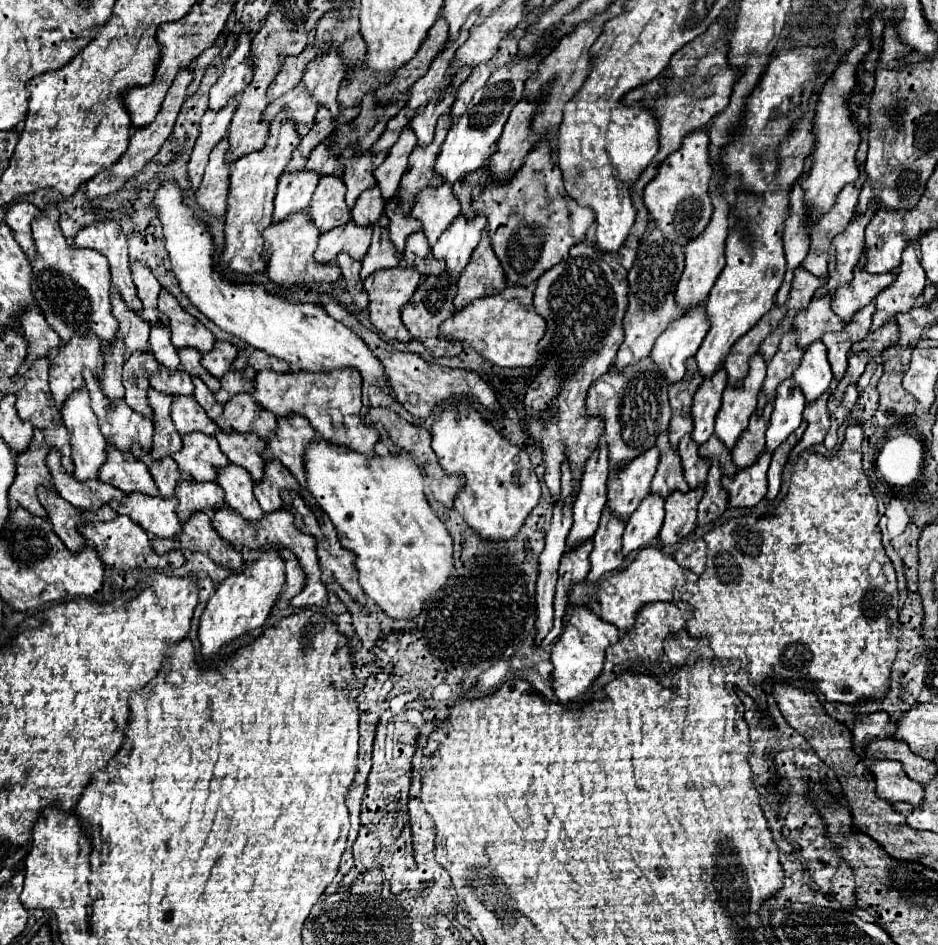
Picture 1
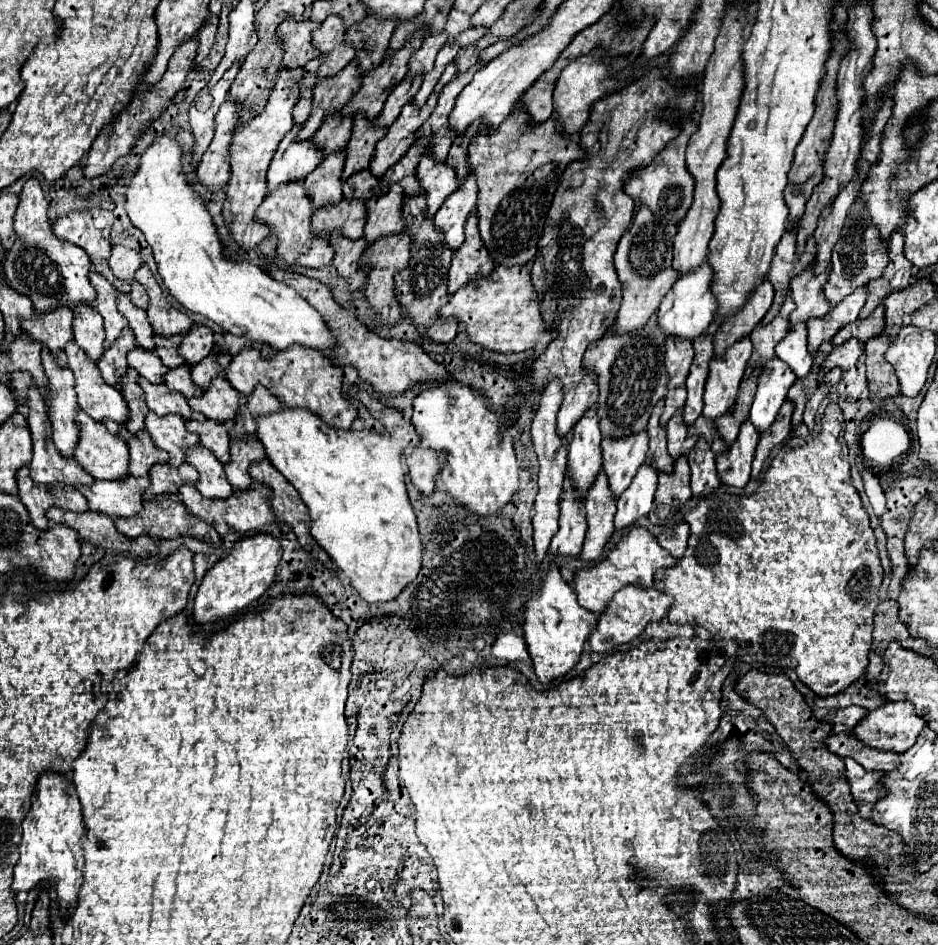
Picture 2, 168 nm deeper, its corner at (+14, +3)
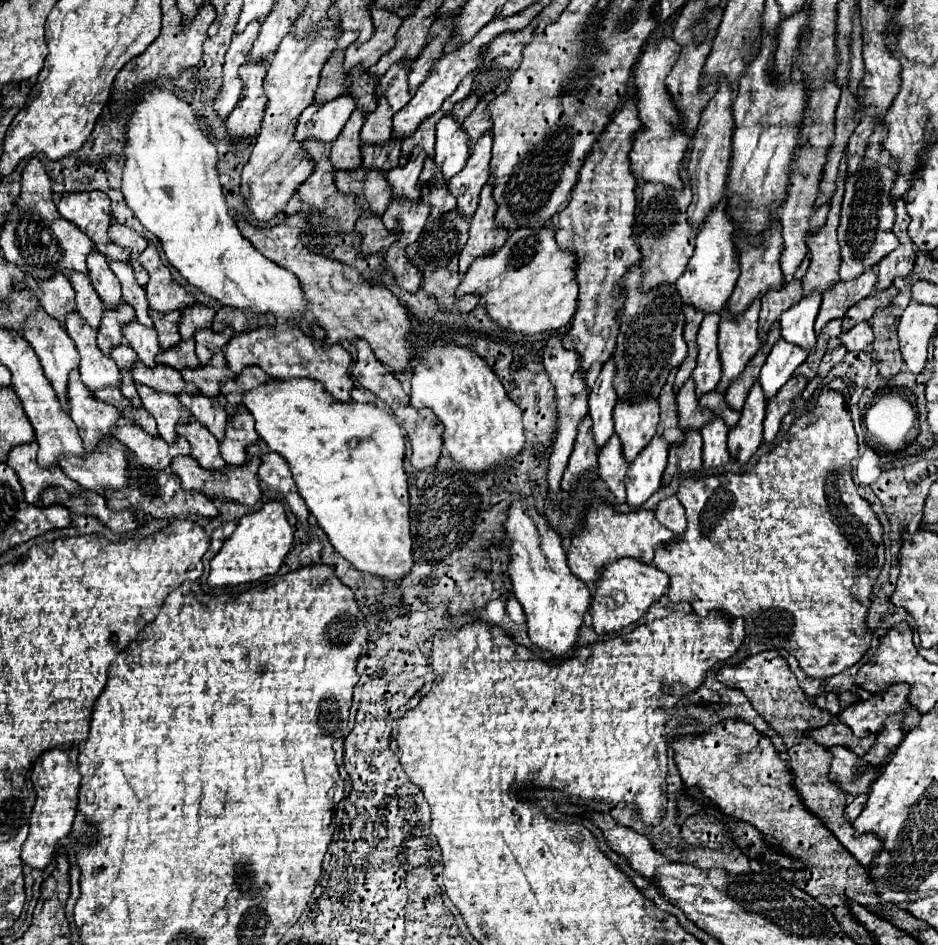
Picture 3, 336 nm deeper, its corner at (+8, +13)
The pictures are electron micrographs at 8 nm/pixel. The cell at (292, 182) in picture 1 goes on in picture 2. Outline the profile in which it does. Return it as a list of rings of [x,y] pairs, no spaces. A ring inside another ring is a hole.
[[[296,123],[280,141],[278,151],[274,153],[274,159],[268,169],[270,191],[278,185],[304,179],[324,159],[324,153],[312,143],[312,139],[304,139],[304,141],[296,139],[300,131],[302,131],[302,125]]]

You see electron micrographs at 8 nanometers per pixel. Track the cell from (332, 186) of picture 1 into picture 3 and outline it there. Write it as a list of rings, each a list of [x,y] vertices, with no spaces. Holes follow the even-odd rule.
[[[354,111],[344,129],[340,131],[340,137],[332,143],[330,161],[336,171],[352,171],[360,167],[362,155],[360,155],[360,129],[364,123],[364,115],[360,111]]]

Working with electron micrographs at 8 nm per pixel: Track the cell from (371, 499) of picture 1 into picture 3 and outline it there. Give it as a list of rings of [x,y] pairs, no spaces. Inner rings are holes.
[[[290,379],[290,381],[268,381],[268,385],[258,385],[256,389],[250,389],[244,397],[244,405],[248,407],[248,411],[254,415],[256,419],[256,431],[258,435],[266,441],[268,449],[270,451],[276,451],[280,453],[290,471],[292,471],[292,477],[298,485],[298,493],[302,495],[302,499],[306,501],[306,507],[308,511],[314,515],[314,519],[318,521],[318,525],[322,527],[322,531],[328,535],[330,543],[334,545],[334,549],[344,557],[348,559],[354,569],[362,571],[362,573],[370,573],[370,575],[378,575],[382,579],[392,579],[392,581],[398,581],[402,579],[404,575],[410,573],[412,569],[412,533],[410,533],[410,501],[408,501],[408,477],[406,477],[406,471],[404,471],[404,435],[402,435],[402,429],[400,425],[396,423],[396,419],[384,411],[384,409],[378,409],[370,403],[356,403],[356,401],[348,401],[348,403],[340,403],[340,401],[334,401],[320,383],[312,381],[312,379]]]

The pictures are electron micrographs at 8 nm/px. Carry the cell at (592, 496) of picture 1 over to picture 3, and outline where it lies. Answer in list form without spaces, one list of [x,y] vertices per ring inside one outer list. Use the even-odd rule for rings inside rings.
[[[610,359],[602,367],[588,395],[588,415],[592,417],[592,435],[598,449],[602,449],[602,445],[608,443],[608,439],[614,433],[614,421],[612,421],[612,409],[616,405],[616,391],[612,385],[614,369],[616,369],[614,361]]]

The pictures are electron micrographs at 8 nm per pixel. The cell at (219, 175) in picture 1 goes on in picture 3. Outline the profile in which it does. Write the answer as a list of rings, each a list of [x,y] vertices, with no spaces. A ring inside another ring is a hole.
[[[246,63],[240,67],[240,79],[244,83],[242,97],[236,109],[226,119],[226,131],[230,135],[230,143],[242,143],[244,139],[252,139],[260,131],[260,121],[266,105],[266,93],[262,87],[262,79],[266,75],[266,63]]]

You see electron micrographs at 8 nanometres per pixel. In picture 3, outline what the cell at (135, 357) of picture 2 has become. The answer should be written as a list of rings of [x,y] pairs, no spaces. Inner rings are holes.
[[[136,321],[130,325],[124,325],[124,337],[128,345],[138,353],[140,361],[148,367],[156,365],[156,355],[162,351],[158,345],[158,333],[154,329],[148,329]]]

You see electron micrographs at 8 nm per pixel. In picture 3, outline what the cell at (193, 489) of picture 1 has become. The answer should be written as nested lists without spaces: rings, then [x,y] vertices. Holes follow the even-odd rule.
[[[120,417],[112,435],[126,445],[126,449],[134,455],[134,459],[154,471],[168,471],[170,463],[176,455],[190,455],[190,445],[184,437],[178,437],[174,445],[162,441],[162,437],[150,437],[144,429]]]

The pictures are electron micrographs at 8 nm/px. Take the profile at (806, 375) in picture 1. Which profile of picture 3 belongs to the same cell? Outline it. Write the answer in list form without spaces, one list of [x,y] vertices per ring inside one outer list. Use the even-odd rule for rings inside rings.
[[[812,293],[810,297],[802,297],[796,305],[792,305],[788,311],[782,313],[780,317],[780,327],[782,327],[782,339],[798,345],[806,351],[810,351],[816,345],[816,335],[814,335],[814,319],[820,307],[822,295]]]

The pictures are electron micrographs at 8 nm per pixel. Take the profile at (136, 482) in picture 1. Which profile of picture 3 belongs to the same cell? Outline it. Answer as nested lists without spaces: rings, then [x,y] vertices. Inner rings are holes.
[[[78,369],[70,373],[68,397],[70,397],[70,417],[78,427],[78,433],[84,441],[84,449],[92,453],[100,447],[100,441],[112,437],[116,419],[120,419],[120,411],[112,405],[96,401],[94,395],[80,381]]]

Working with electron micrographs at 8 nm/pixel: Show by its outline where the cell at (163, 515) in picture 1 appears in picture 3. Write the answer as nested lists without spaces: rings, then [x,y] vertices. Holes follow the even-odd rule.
[[[108,439],[100,443],[94,453],[86,453],[86,457],[60,457],[60,469],[82,485],[86,491],[106,493],[120,491],[128,487],[128,449],[120,445],[116,439]]]

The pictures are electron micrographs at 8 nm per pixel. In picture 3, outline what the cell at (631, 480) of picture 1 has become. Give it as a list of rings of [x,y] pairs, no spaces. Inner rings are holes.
[[[648,399],[642,403],[618,403],[614,407],[614,431],[622,441],[622,453],[632,463],[638,453],[652,441],[658,425],[658,403]]]

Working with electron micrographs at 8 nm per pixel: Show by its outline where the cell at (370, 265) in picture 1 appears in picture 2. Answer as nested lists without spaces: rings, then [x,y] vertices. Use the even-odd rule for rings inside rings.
[[[392,185],[386,195],[372,197],[366,201],[368,223],[366,223],[364,239],[368,243],[376,241],[382,235],[392,235],[392,233],[404,231],[402,203],[404,203],[404,193],[402,193],[400,185]]]

